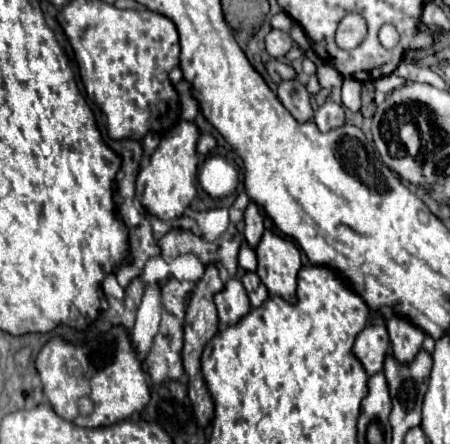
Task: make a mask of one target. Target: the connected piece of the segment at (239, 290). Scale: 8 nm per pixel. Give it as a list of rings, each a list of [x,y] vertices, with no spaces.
[[[236,278],[228,280],[226,288],[214,296],[214,302],[218,308],[218,318],[226,326],[236,324],[250,310],[250,302],[248,302],[244,284]]]

